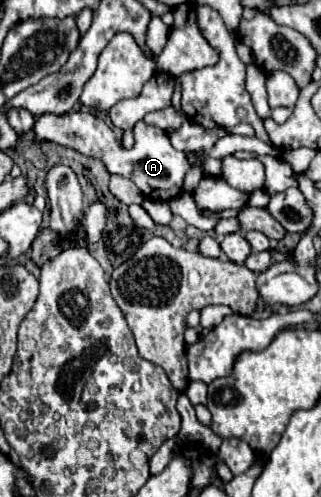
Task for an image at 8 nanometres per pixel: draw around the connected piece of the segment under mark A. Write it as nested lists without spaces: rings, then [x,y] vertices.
[[[74,110],[68,114],[42,114],[36,118],[32,132],[34,132],[34,142],[54,142],[58,146],[72,148],[82,156],[100,160],[110,174],[120,174],[132,180],[140,188],[142,196],[150,200],[170,200],[178,196],[182,192],[184,174],[190,168],[190,164],[186,162],[186,154],[176,152],[168,142],[168,134],[146,122],[144,122],[144,136],[140,136],[138,130],[138,138],[132,148],[124,148],[122,142],[112,132],[112,128],[92,112]]]

